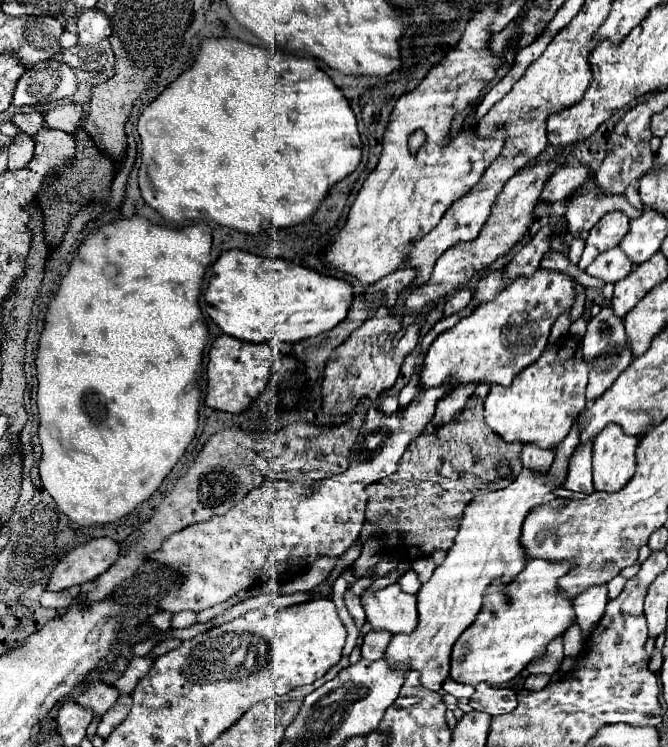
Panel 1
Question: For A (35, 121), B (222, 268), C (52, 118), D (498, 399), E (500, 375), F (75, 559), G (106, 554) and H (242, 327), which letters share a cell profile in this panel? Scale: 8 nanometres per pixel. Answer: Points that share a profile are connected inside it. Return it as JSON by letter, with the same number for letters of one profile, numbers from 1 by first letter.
{"A":1,"B":2,"C":3,"D":4,"E":5,"F":6,"G":6,"H":2}

